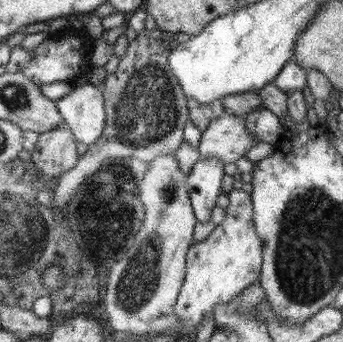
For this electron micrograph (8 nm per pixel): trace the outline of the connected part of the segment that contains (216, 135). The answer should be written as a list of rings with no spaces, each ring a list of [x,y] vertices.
[[[224,113],[209,121],[198,150],[201,157],[215,157],[225,164],[246,158],[245,154],[259,142],[247,129],[245,115]]]

